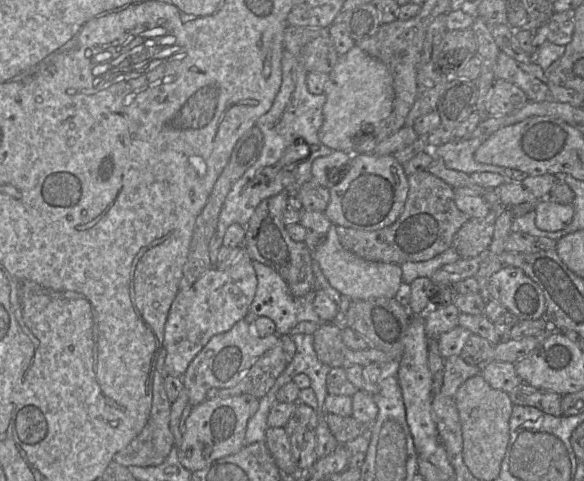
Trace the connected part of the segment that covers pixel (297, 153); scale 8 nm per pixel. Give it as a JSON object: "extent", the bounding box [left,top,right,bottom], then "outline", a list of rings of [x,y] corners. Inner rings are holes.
{"extent":[209,50,331,267],"outline":[[[284,50],[282,56],[282,83],[268,112],[256,122],[264,137],[264,145],[258,160],[240,177],[229,191],[219,214],[215,233],[209,243],[209,255],[214,267],[219,250],[223,246],[223,238],[228,227],[234,223],[246,226],[253,216],[258,205],[265,199],[279,194],[282,191],[298,192],[300,187],[312,179],[312,163],[318,157],[331,154],[331,148],[325,146],[318,137],[318,131],[323,124],[323,106],[326,102],[325,93],[312,94],[307,87],[306,76],[308,71],[289,51]]]}

